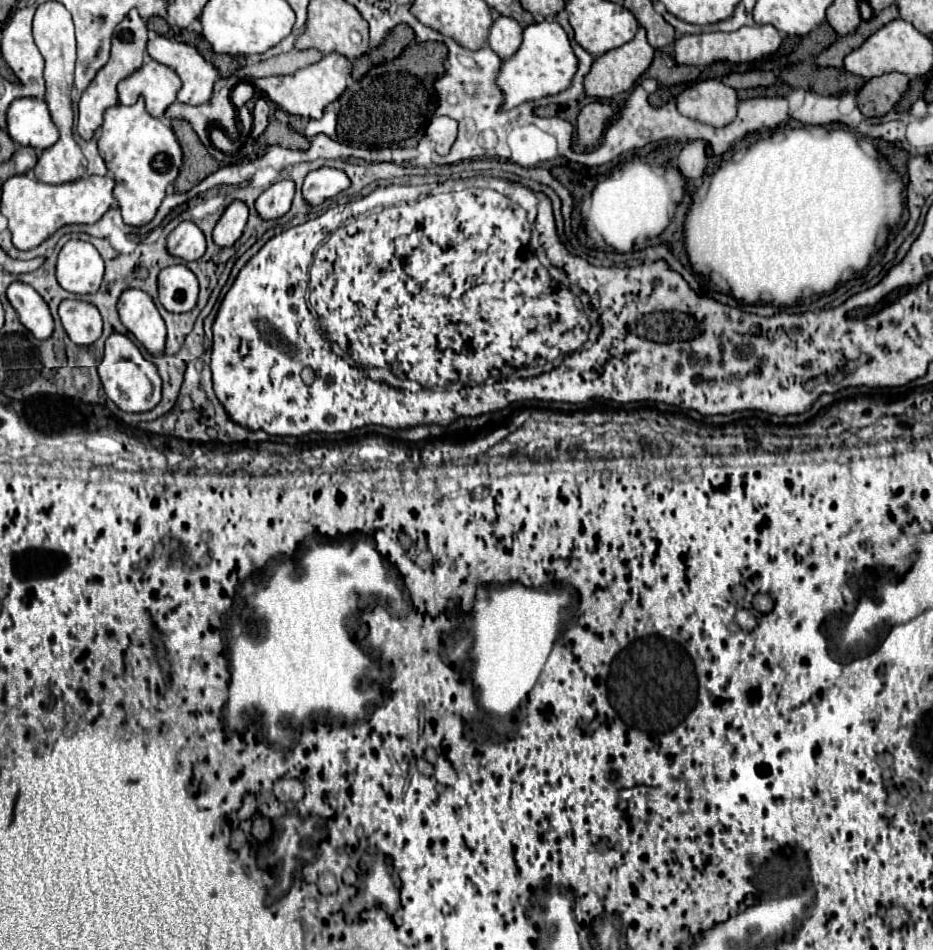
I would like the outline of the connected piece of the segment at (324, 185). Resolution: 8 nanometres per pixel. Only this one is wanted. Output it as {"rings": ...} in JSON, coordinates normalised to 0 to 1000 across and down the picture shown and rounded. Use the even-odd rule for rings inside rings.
{"rings":[[[344,176],[340,180],[333,180],[327,186],[323,203],[325,203],[325,209],[329,212],[329,216],[340,218],[346,212],[350,212],[353,207],[359,207],[361,203],[370,201],[372,197],[374,197],[374,188],[368,180]]]}

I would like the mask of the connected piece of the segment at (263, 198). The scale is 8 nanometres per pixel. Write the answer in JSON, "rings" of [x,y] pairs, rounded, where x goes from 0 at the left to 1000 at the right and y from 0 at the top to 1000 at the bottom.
{"rings":[[[297,191],[297,193],[293,193],[288,199],[284,199],[275,207],[275,212],[273,212],[275,226],[282,233],[290,233],[290,231],[303,228],[310,222],[310,218],[312,218],[314,203],[316,203],[314,191]]]}

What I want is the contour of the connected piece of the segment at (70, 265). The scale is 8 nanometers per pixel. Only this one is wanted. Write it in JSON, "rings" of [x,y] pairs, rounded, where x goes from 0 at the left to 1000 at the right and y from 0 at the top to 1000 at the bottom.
{"rings":[[[72,254],[61,271],[61,296],[74,308],[104,308],[110,294],[110,273],[93,254]]]}

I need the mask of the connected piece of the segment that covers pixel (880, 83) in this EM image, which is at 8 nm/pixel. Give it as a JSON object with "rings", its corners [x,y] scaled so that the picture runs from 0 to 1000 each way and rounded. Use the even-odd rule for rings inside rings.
{"rings":[[[951,77],[936,81],[921,96],[921,115],[927,123],[946,123],[974,94],[974,81],[968,77]]]}

